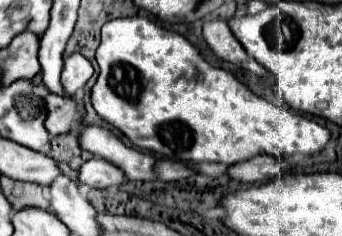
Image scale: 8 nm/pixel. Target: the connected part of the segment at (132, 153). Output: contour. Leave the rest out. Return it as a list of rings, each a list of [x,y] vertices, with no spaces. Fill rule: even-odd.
[[[79,121],[79,145],[95,157],[117,165],[129,181],[157,179],[153,171],[153,165],[157,161],[155,155],[127,147],[107,127],[87,125],[85,121]]]

